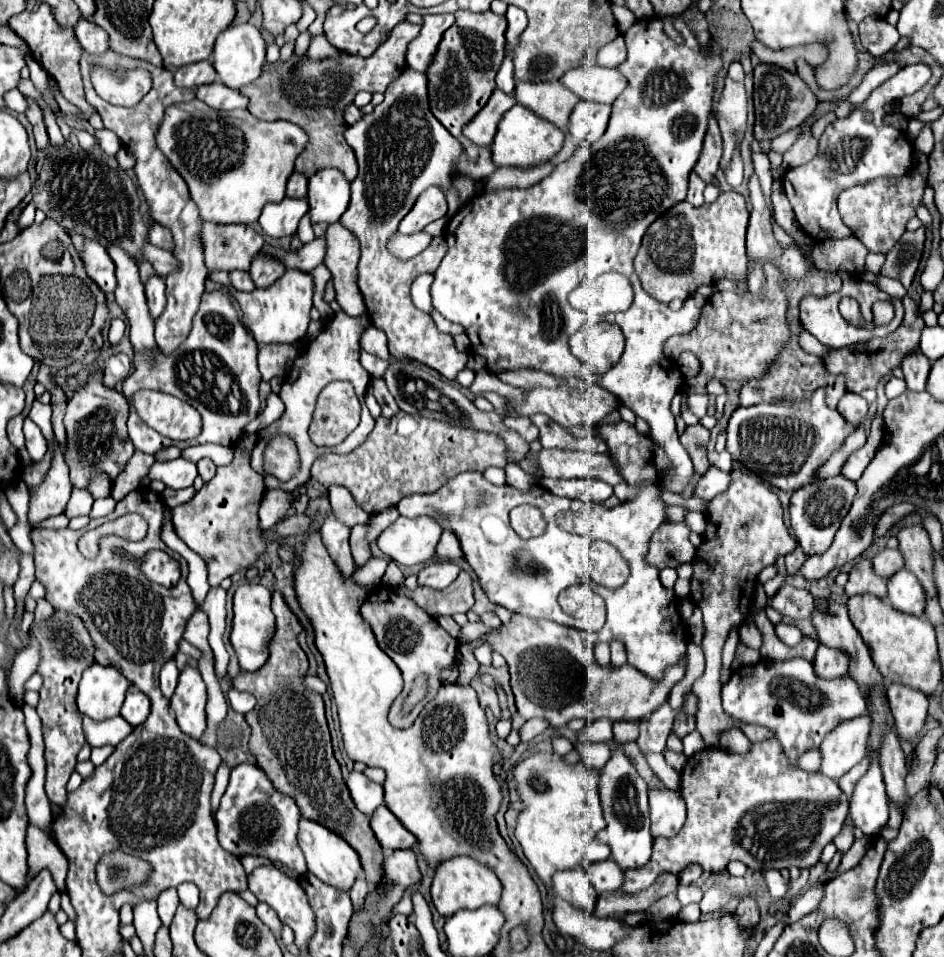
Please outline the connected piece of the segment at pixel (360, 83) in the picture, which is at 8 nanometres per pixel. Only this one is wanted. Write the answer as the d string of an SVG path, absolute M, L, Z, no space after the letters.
M405 20L403 24L395 26L389 40L369 58L339 54L337 58L323 58L319 62L299 62L297 54L293 54L287 62L265 62L259 80L243 86L241 94L249 98L249 112L253 116L261 120L287 120L301 126L309 134L311 142L299 154L295 172L313 176L317 168L337 168L349 182L353 182L357 176L357 160L343 136L347 130L343 112L349 104L353 104L353 98L359 90L387 90L387 86L405 70L407 46L419 36L419 32L421 26Z

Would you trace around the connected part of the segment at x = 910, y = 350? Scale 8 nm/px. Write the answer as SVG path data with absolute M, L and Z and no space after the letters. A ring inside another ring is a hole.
M909 296L903 298L903 306L905 306L905 318L903 318L901 326L895 332L891 332L889 336L877 338L877 340L869 340L865 344L857 344L857 346L851 346L851 348L833 350L829 356L823 358L825 364L827 364L827 370L831 374L843 374L847 378L847 390L849 392L861 394L865 388L875 388L877 382L883 376L891 374L893 368L901 366L901 360L905 356L919 352L919 336L921 336L921 330L925 328L923 318L919 318L917 304Z

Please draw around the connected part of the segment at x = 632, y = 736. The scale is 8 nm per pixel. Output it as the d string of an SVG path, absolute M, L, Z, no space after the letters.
M645 718L637 720L637 722L615 722L613 724L613 740L617 744L625 744L625 742L633 742L637 740L637 732L639 732L639 724Z

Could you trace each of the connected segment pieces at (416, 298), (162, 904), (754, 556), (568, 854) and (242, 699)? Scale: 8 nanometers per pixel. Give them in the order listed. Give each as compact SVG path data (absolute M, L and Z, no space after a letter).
M421 274L421 276L415 278L415 282L413 282L413 286L411 286L413 304L415 304L419 310L427 312L427 314L431 314L431 312L435 310L433 304L431 304L431 294L429 294L431 284L433 284L433 274Z
M169 888L169 890L165 890L165 892L161 892L159 894L159 898L157 898L157 908L161 908L163 910L163 926L169 926L171 924L171 920L173 920L173 914L175 914L175 908L177 908L177 904L179 904L179 896L177 896L177 890L175 888Z
M741 468L731 470L731 484L729 484L727 492L709 500L709 508L707 508L705 516L707 516L707 530L703 534L703 544L697 550L697 556L701 556L701 558L695 558L695 574L691 578L691 598L703 610L703 620L705 620L703 652L705 652L705 660L707 660L705 674L693 684L693 694L697 696L697 732L703 736L705 746L719 746L721 730L731 728L731 726L739 726L741 730L745 730L745 734L749 736L751 742L761 742L765 738L771 738L771 732L767 728L761 730L761 726L739 724L731 716L727 716L721 708L721 682L719 682L721 650L723 650L723 644L727 640L731 626L741 626L745 622L745 616L751 606L753 590L757 584L757 574L765 566L771 566L779 556L785 556L791 550L795 550L797 540L789 534L789 530L783 524L783 510L781 510L777 496L771 492L771 486L767 482L763 482L761 478L757 478L752 472L741 470Z
M535 752L513 768L517 794L525 804L517 816L515 838L545 886L551 886L551 876L557 870L581 866L589 842L607 826L599 802L599 774L601 770L593 770L583 762L567 764L553 752Z
M235 688L229 690L227 698L229 698L231 708L233 708L235 712L239 712L239 714L247 714L247 712L255 706L255 698L253 698L251 694L247 694L247 692L239 692L239 690L235 690Z

